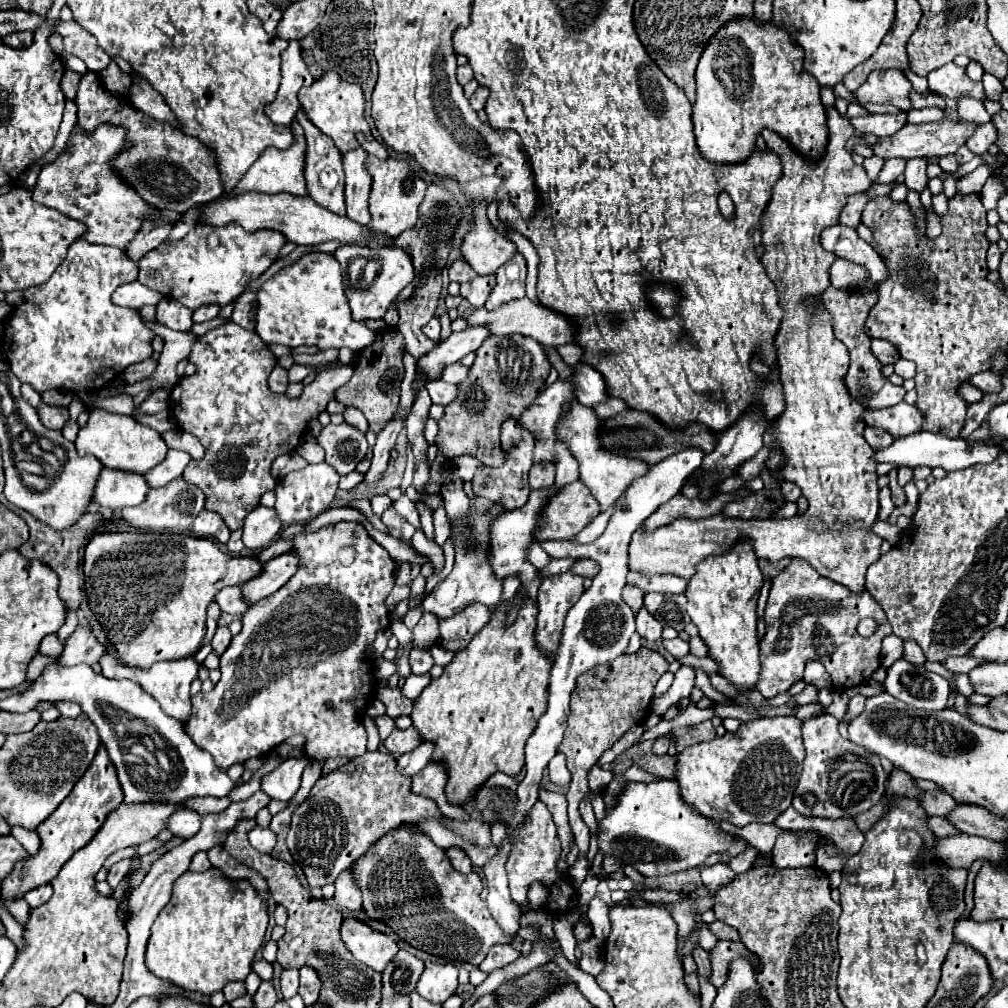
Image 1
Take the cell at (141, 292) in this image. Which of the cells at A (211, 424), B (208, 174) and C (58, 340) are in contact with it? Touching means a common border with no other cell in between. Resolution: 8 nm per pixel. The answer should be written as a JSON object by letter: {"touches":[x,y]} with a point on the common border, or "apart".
{"A":"apart","B":"apart","C":{"touches":[116,303]}}

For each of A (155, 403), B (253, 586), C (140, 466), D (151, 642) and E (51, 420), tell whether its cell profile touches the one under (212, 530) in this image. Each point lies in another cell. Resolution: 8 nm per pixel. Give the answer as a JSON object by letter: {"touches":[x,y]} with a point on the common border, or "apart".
{"A":"apart","B":"apart","C":"apart","D":{"touches":[205,537]},"E":"apart"}

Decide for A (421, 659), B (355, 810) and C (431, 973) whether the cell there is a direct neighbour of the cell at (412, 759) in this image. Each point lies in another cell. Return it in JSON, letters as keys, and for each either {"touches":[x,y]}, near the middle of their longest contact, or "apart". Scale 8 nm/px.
{"A":"apart","B":{"touches":[399,770]},"C":"apart"}

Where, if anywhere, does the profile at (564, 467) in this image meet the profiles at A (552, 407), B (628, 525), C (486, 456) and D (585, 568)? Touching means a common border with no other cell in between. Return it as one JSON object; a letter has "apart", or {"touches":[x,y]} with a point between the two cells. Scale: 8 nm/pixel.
{"A":{"touches":[556,453]},"B":"apart","C":"apart","D":"apart"}

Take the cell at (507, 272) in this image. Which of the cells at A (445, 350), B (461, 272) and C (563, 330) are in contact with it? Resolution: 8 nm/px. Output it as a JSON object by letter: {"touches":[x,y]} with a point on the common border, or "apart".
{"A":"apart","B":"apart","C":{"touches":[502,303]}}

